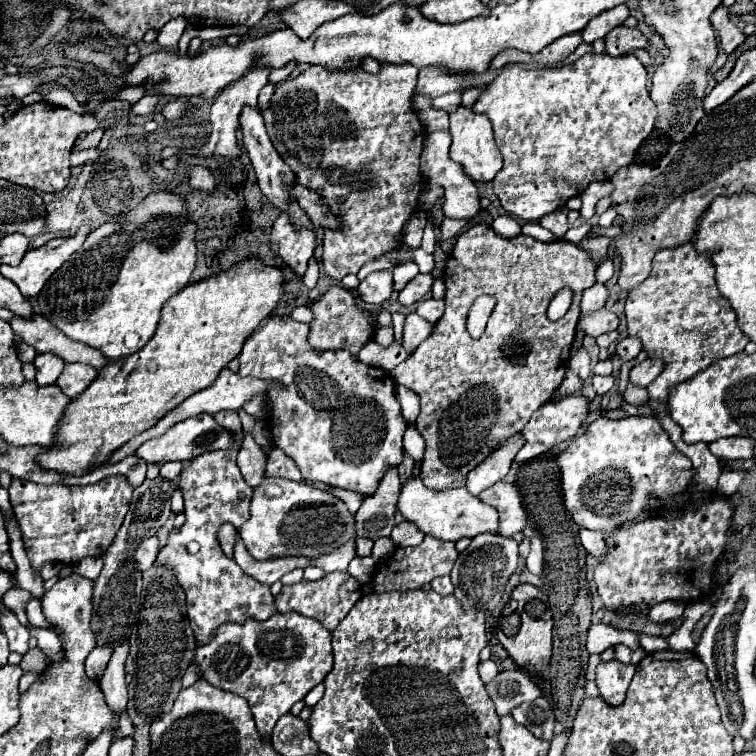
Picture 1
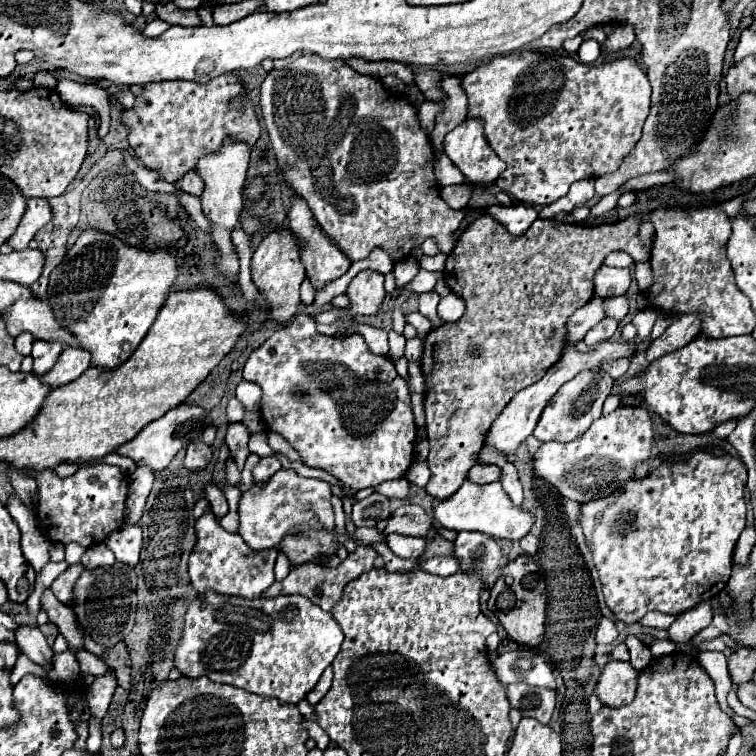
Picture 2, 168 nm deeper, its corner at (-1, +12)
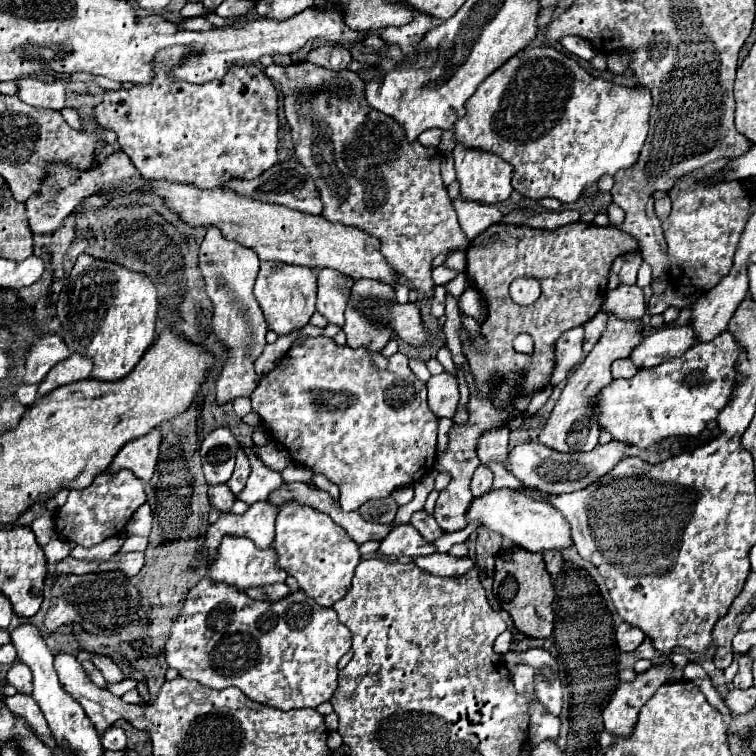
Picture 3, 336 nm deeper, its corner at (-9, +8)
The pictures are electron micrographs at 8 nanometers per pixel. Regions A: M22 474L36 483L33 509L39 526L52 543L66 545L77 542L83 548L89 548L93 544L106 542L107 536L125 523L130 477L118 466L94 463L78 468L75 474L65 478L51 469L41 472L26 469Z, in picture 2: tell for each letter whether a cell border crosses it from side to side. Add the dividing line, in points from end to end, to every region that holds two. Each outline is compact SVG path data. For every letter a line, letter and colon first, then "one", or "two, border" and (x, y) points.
A: one

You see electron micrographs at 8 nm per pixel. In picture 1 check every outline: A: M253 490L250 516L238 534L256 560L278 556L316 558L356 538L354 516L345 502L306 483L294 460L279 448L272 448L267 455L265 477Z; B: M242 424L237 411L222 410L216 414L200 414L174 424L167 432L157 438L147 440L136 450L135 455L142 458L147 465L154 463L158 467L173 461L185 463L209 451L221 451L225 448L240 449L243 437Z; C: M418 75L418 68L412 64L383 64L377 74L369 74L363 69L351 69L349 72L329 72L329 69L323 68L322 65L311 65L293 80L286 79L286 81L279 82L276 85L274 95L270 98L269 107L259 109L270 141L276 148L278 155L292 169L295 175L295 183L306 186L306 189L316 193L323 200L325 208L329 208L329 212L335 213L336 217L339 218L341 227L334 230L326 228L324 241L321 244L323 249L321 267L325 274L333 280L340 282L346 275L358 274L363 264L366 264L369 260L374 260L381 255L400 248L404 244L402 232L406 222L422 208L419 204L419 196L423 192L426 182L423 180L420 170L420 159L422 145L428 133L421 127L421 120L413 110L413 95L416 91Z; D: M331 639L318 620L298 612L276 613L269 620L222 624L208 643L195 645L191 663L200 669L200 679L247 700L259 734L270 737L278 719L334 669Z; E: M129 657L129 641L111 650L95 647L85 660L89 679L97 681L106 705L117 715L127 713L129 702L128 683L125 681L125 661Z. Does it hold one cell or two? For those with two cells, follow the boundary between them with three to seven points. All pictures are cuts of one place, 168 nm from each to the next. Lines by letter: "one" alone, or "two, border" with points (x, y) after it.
A: two, border (265, 477), (275, 476), (303, 480)
B: two, border (213, 415), (212, 417), (220, 426), (239, 438)
C: one
D: one
E: two, border (112, 650), (110, 659), (105, 670), (98, 677), (98, 681)

